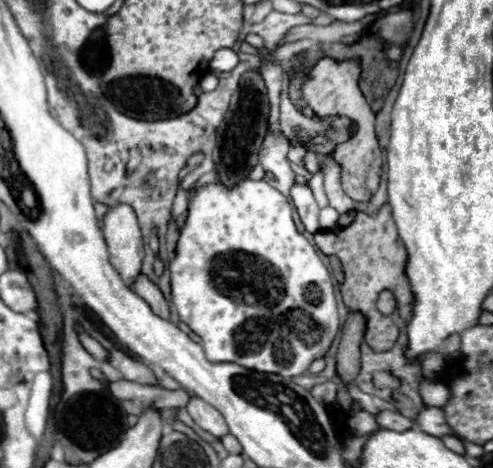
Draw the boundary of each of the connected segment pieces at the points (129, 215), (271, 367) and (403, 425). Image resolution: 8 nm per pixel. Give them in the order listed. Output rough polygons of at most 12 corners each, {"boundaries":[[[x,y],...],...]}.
{"boundaries":[[[110,208],[102,230],[126,284],[140,276],[144,244],[134,210]],[[266,180],[188,192],[172,304],[212,362],[306,374],[332,278]],[[382,410],[376,416],[380,428],[408,430],[412,420],[396,410]]]}

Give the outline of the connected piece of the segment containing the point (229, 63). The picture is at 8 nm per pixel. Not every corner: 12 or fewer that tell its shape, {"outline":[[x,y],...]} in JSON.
{"outline":[[222,48],[210,60],[210,70],[228,72],[238,64],[230,48]]}

